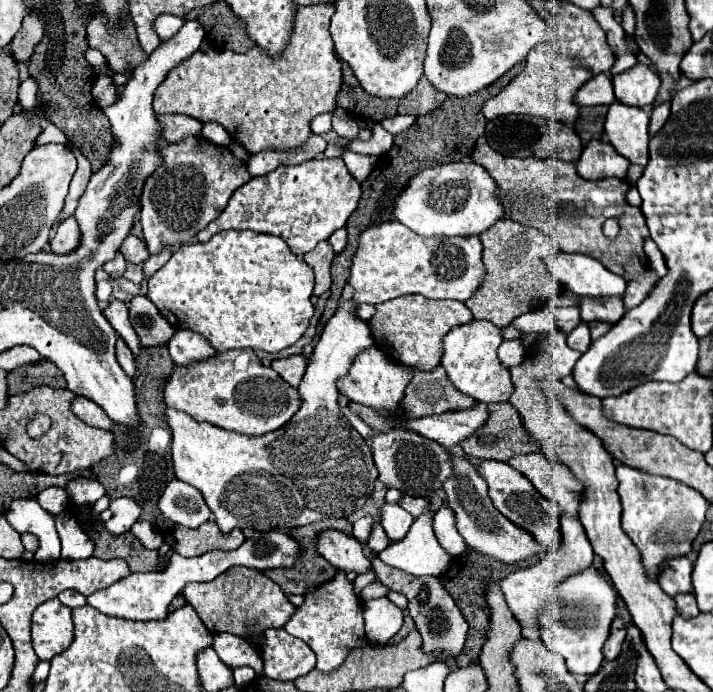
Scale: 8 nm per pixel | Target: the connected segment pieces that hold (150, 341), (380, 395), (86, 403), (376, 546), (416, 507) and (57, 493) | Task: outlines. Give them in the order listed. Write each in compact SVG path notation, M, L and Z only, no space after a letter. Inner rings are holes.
M143 295L129 301L129 317L143 347L167 345L175 335L175 327L157 311L153 301Z
M371 347L365 353L361 353L361 357L357 357L349 375L345 375L339 381L339 389L351 401L375 407L383 415L397 415L399 413L399 401L403 397L403 389L405 389L405 383L409 379L411 379L411 373L405 367L389 363L387 355L381 349Z
M77 396L72 405L71 410L75 415L79 415L83 421L91 423L93 427L101 427L101 429L113 429L113 421L103 413L101 407L97 407L93 401L85 399L85 397Z
M375 513L373 515L373 531L371 531L371 537L367 541L367 547L373 551L373 553L379 553L383 551L387 545L389 545L389 537L385 535L385 529L381 527L381 513Z
M405 495L405 499L403 499L399 505L401 505L403 509L407 509L415 519L417 519L419 515L431 511L429 499L425 499L425 497L409 497L409 495Z
M47 487L45 491L41 491L41 493L37 495L37 501L39 501L39 505L43 505L49 513L57 515L57 513L65 511L69 497L67 497L67 491L65 491L63 487Z

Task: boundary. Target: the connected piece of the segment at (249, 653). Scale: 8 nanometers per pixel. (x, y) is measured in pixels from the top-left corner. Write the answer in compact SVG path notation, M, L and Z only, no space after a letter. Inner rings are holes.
M219 633L213 635L213 649L229 669L249 665L255 669L257 676L261 675L261 655L247 639L229 633Z

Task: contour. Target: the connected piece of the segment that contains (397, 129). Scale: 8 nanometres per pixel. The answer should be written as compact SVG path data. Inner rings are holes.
M396 115L381 121L381 125L393 136L406 131L414 123L416 117L412 115Z

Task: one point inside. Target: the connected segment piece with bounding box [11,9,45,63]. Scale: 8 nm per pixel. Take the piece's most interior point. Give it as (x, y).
(33, 29)

